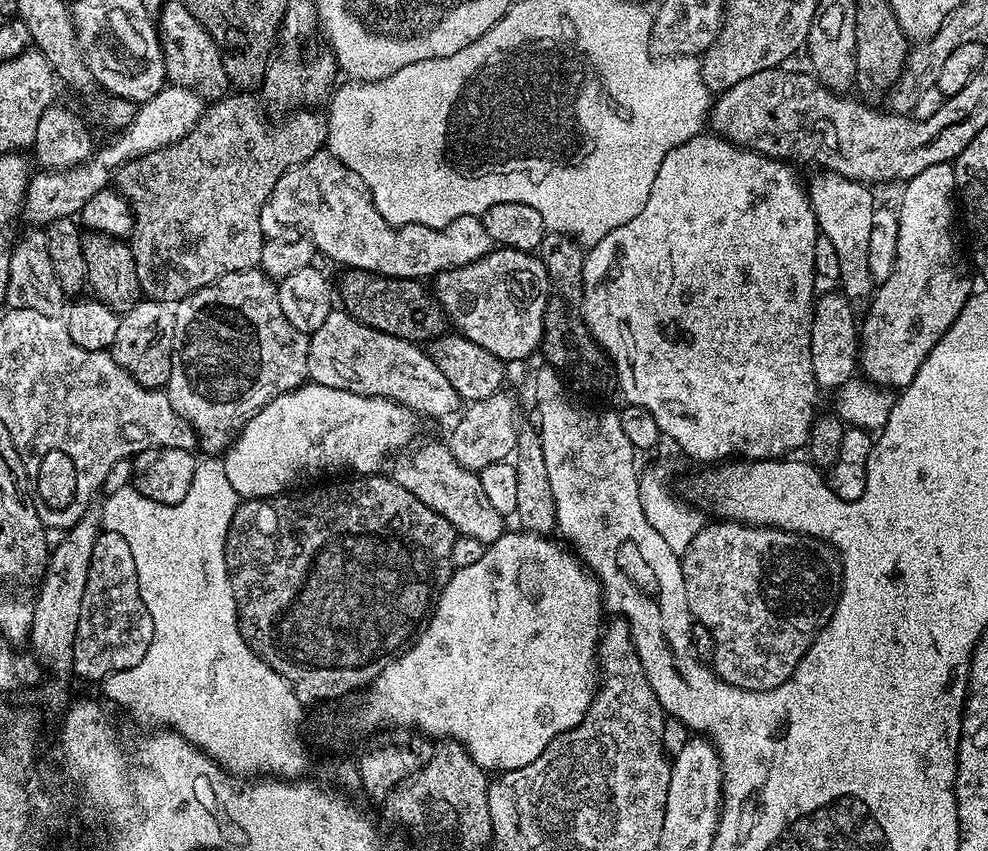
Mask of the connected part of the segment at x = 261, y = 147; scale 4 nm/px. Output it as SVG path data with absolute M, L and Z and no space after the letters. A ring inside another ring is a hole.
M228 94L223 100L217 100L211 105L212 108L201 115L200 121L192 127L190 134L182 138L176 144L166 146L157 152L151 152L145 156L140 156L137 160L132 160L129 164L123 164L119 172L115 173L114 184L124 201L130 206L132 211L132 235L130 237L130 247L134 254L134 266L138 270L138 282L140 291L149 300L160 300L163 304L175 305L177 302L185 300L188 296L193 296L198 290L210 286L215 280L221 280L226 274L235 272L245 272L257 267L264 245L264 235L262 234L262 206L270 198L274 186L278 186L278 178L286 174L294 166L314 158L314 154L321 151L328 142L328 122L319 111L297 110L287 117L285 124L268 124L264 117L264 112L260 109L261 101L255 100L252 94Z

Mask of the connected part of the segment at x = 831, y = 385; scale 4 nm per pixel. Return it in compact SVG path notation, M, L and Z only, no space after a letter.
M843 291L828 292L815 301L812 309L812 369L816 379L817 389L835 390L847 380L853 379L858 372L858 357L860 354L860 337L858 335L858 318L853 301L844 295Z

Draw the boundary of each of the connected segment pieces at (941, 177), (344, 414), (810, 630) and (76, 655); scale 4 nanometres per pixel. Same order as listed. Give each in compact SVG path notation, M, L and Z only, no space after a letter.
M939 164L938 166L930 166L930 170L922 170L922 174L918 178L920 188L912 188L916 186L908 186L904 192L904 212L898 215L898 254L894 258L894 270L890 274L890 278L886 278L875 289L874 295L880 299L880 328L904 328L904 352L924 352L927 356L930 354L928 344L936 344L940 340L940 335L954 323L958 318L958 314L964 309L964 304L968 301L970 289L968 289L968 276L964 273L964 264L960 261L960 252L956 249L956 236L952 233L952 219L957 219L958 208L954 201L957 199L956 190L956 169L952 164Z
M305 382L292 392L271 400L261 412L250 418L247 426L240 429L236 441L222 456L226 478L230 478L230 486L234 486L237 497L259 498L287 493L303 480L316 480L324 475L335 477L332 476L335 472L344 472L347 468L353 468L356 471L353 473L360 476L371 476L383 469L380 467L391 452L403 453L412 444L410 442L416 436L416 420L417 413L412 409L384 400L381 396L356 395Z
M735 522L705 523L704 528L690 542L690 546L682 554L680 565L686 582L686 602L692 611L695 623L706 626L714 638L714 654L710 664L717 676L721 676L726 683L733 684L746 690L755 692L769 692L774 686L782 686L786 678L794 674L798 662L806 654L809 646L816 641L816 635L828 625L828 619L836 608L836 597L839 596L844 582L844 570L842 561L835 548L831 544L825 544L823 540L815 536L801 536L799 532L787 532L781 528L754 528L750 524L737 524Z
M101 531L94 546L94 554L90 558L86 614L81 616L78 622L78 634L72 647L72 671L84 680L103 681L111 672L138 666L138 662L146 658L146 650L151 641L152 618L138 586L138 570L134 566L134 554L130 554L130 546L126 538L122 538L122 534Z

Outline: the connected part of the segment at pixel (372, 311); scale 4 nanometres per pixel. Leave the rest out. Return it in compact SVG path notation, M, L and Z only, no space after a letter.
M347 269L343 274L340 284L338 282L339 301L341 298L341 305L349 316L364 325L378 329L380 333L390 334L391 337L411 340L417 346L437 340L449 331L447 316L430 295L429 289L427 292L420 285L423 283L419 279L384 277L360 269Z

